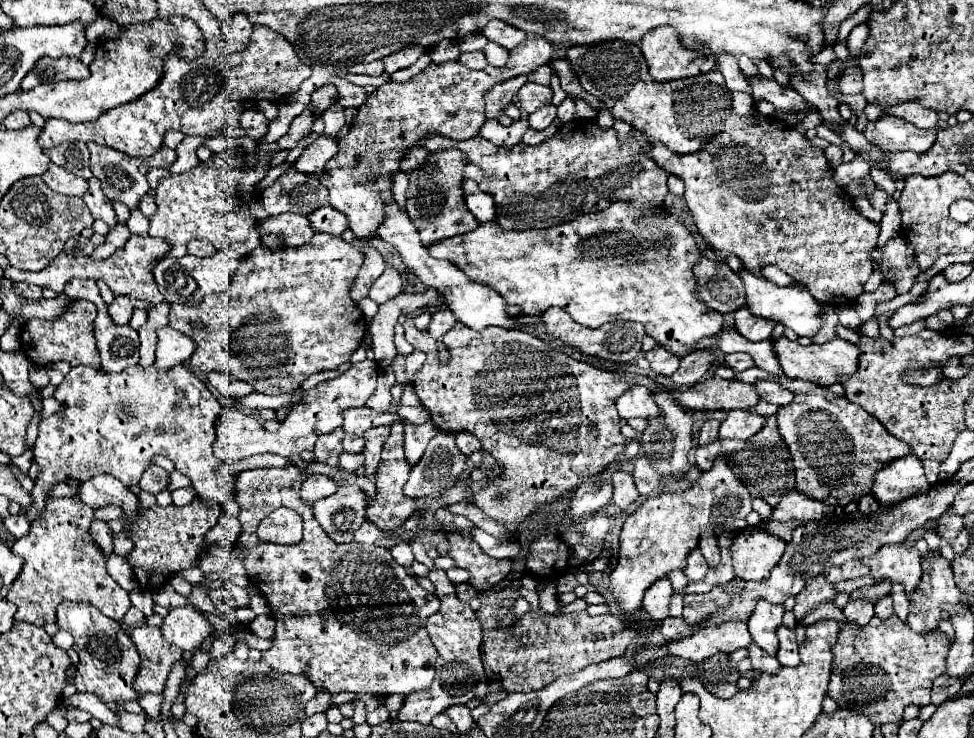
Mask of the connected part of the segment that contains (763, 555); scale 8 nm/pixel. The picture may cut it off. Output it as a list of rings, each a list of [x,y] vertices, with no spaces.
[[[747,527],[735,535],[731,545],[735,577],[743,581],[763,581],[779,563],[785,541],[765,533],[759,527]]]

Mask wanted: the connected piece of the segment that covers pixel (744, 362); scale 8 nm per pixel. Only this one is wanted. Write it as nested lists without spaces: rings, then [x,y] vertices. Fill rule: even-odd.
[[[731,353],[731,355],[725,355],[723,357],[723,363],[727,367],[731,367],[733,371],[745,371],[745,369],[749,369],[749,367],[755,365],[753,359],[751,359],[751,355],[747,355],[747,353]]]

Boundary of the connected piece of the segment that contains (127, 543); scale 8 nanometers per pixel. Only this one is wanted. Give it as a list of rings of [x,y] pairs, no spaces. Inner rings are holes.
[[[121,531],[115,539],[113,539],[113,545],[115,545],[115,555],[119,555],[119,557],[123,557],[123,559],[127,559],[127,555],[131,553],[131,549],[133,549],[133,543],[131,543],[131,537],[129,537],[129,533],[127,531]]]

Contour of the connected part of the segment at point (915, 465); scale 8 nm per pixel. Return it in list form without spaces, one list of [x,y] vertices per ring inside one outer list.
[[[915,453],[893,459],[887,467],[877,471],[873,483],[873,495],[885,509],[913,495],[927,493],[929,489],[931,485],[927,483],[923,463],[915,457]]]

